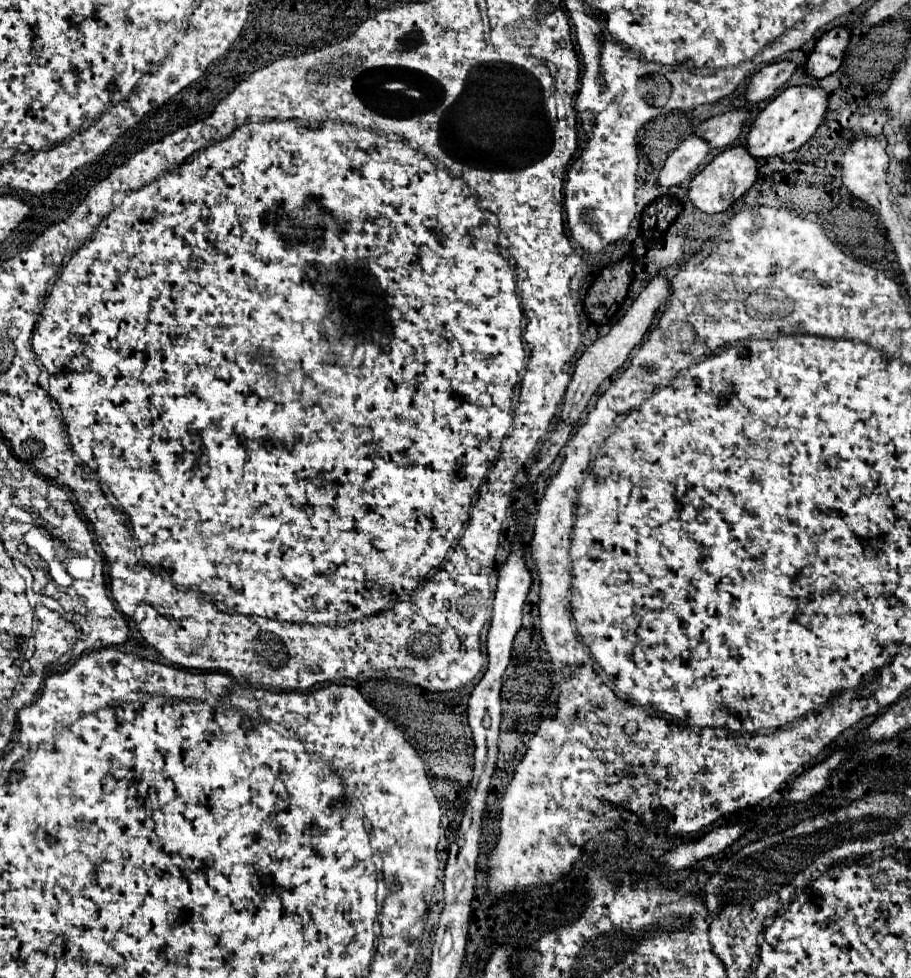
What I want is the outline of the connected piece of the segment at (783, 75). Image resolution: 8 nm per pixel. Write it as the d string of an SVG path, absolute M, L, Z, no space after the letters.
M778 61L778 63L770 63L764 65L760 71L756 71L746 87L746 101L756 105L760 101L768 101L772 99L778 89L782 89L786 85L786 81L790 79L790 75L794 73L796 65L792 61Z

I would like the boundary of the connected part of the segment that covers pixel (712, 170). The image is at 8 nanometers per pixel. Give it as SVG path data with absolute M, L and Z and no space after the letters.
M732 147L726 149L722 153L718 153L690 183L686 189L686 197L690 199L690 203L700 209L702 213L722 213L726 211L736 199L740 199L756 181L758 177L758 169L756 169L756 161L752 157L748 157L746 147Z

